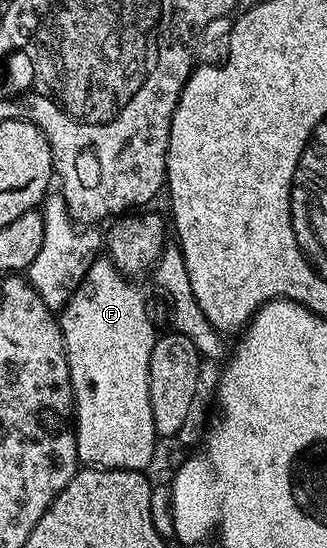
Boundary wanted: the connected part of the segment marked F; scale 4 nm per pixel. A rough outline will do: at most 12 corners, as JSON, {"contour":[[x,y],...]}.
{"contour":[[98,256],[58,321],[76,457],[147,471],[144,294]]}

